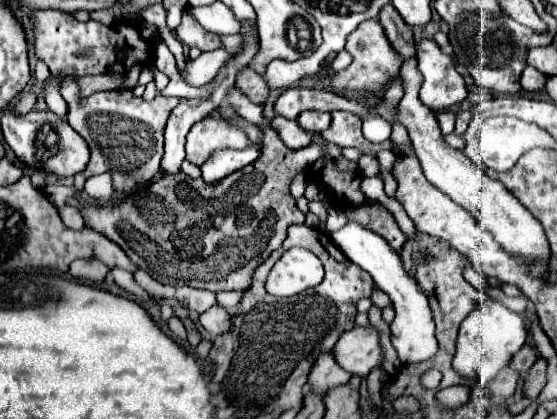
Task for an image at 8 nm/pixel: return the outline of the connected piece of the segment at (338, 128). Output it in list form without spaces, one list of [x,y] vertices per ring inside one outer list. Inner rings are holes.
[[[346,111],[332,112],[332,126],[322,132],[322,136],[328,142],[340,144],[340,146],[354,146],[358,150],[362,150],[363,154],[376,155],[378,150],[392,150],[392,140],[379,144],[369,142],[362,136],[362,122],[360,118],[356,118],[354,114],[348,114]]]

